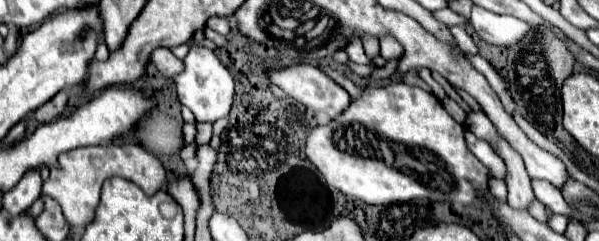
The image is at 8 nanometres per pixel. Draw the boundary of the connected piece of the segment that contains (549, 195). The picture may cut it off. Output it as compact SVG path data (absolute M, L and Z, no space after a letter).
M531 179L531 189L535 193L535 199L541 201L551 213L561 213L561 215L569 215L569 207L561 195L561 191L557 187L553 187L549 181L541 181L541 179Z

